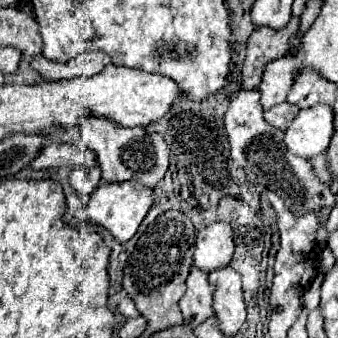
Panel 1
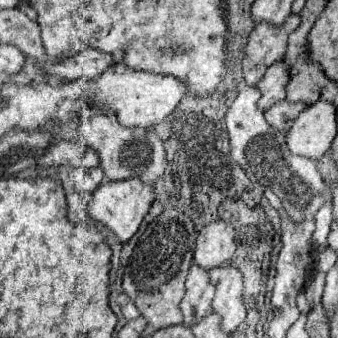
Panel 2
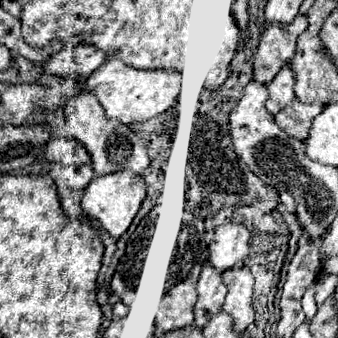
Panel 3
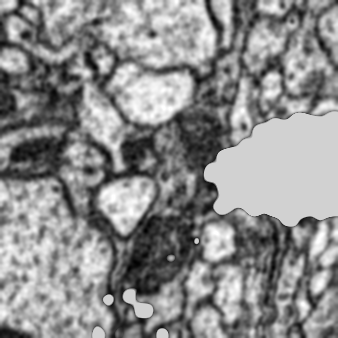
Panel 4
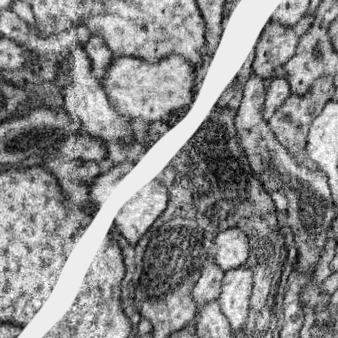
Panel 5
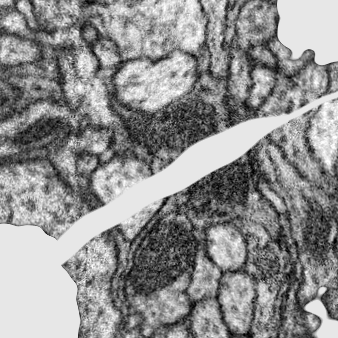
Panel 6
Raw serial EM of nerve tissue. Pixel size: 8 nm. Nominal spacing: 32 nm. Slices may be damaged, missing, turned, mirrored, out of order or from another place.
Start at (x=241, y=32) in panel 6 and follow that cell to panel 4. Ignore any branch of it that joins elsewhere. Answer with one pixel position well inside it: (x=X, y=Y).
(x=269, y=38)

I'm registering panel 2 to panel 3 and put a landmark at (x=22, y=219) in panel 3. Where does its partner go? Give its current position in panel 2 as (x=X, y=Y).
(x=31, y=221)

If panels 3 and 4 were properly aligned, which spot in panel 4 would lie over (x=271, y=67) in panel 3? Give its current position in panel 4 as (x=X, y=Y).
(x=261, y=64)

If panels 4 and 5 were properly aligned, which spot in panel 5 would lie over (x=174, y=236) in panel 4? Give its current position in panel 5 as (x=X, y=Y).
(x=186, y=245)

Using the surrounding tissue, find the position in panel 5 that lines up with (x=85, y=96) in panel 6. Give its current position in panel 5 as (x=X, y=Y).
(x=83, y=98)

